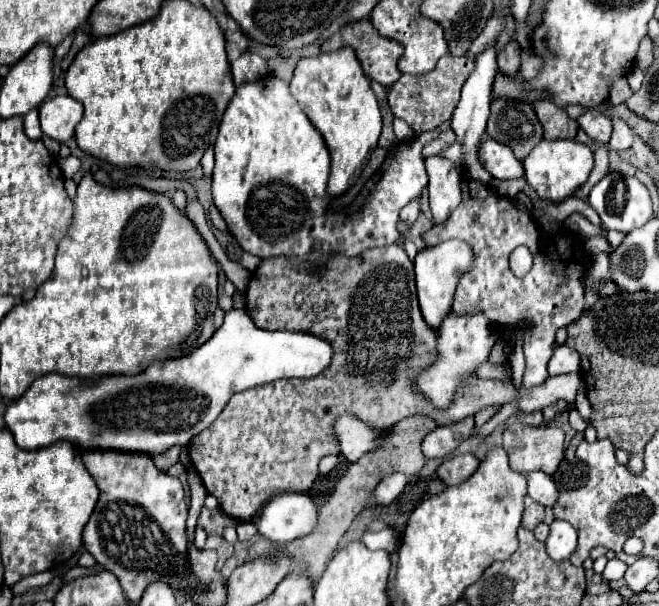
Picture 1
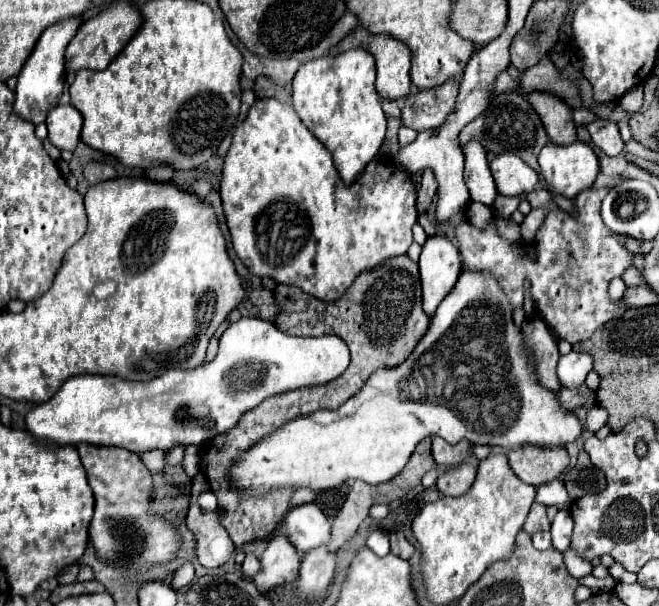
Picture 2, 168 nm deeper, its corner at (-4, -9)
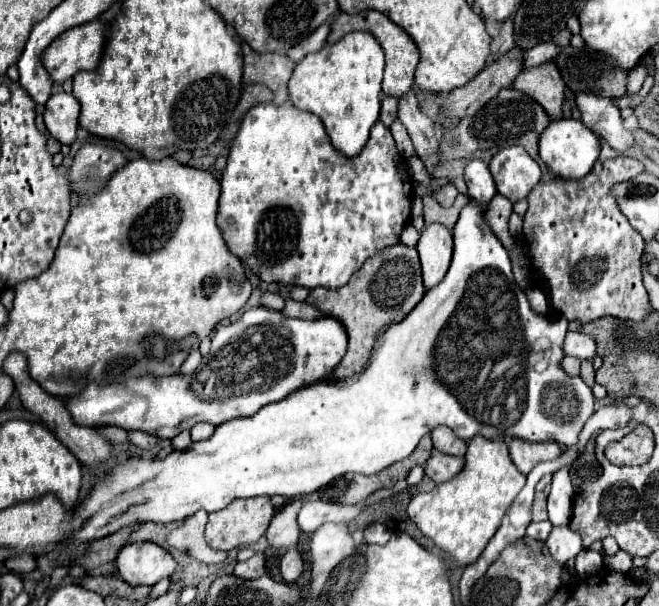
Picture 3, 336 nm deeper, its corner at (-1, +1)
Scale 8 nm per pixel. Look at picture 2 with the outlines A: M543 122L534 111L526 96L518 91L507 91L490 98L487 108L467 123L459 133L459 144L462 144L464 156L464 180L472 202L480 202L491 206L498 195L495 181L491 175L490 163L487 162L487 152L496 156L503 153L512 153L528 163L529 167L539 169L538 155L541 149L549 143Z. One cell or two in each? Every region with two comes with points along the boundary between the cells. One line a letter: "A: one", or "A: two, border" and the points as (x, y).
A: two, border (462, 144), (469, 139), (476, 138), (486, 152)

